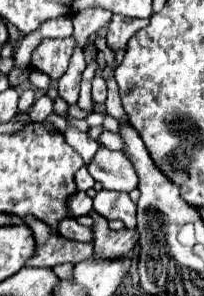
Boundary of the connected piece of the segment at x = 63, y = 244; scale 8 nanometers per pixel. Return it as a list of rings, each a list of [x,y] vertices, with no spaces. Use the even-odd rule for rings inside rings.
[[[25,217],[29,229],[33,231],[35,239],[35,255],[25,263],[25,267],[53,267],[59,263],[73,263],[83,261],[83,257],[93,253],[93,243],[79,243],[69,241],[65,237],[55,237],[49,233],[47,225],[35,221],[33,217]]]

